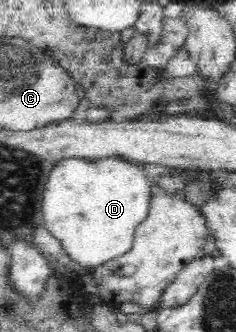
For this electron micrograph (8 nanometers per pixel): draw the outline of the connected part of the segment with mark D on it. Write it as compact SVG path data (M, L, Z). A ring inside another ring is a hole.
M119 157L86 162L79 158L68 158L58 162L52 170L45 187L42 210L47 229L56 237L74 261L92 270L98 265L122 256L131 249L135 229L148 217L154 186L139 164L124 161Z

